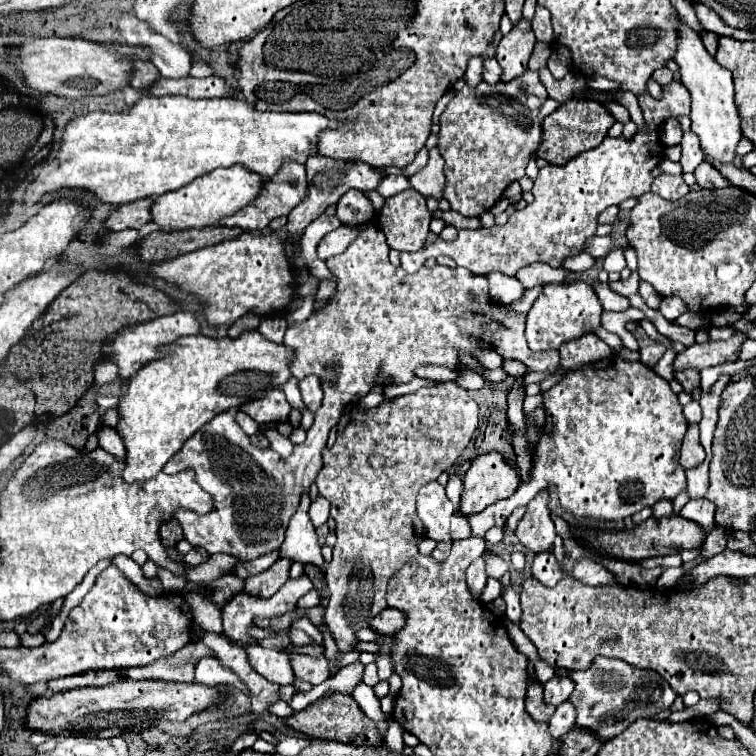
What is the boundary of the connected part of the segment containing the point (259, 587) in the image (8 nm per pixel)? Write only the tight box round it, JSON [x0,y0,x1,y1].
[243,558,293,598]

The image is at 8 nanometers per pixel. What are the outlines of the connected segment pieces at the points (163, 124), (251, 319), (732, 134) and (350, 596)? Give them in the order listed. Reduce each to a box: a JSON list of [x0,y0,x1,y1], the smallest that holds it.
[[25,96,343,206],[229,312,261,338],[673,24,741,162],[317,382,479,654]]

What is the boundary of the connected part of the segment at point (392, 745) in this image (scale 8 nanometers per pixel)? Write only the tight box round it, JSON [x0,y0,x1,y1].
[384,720,405,752]

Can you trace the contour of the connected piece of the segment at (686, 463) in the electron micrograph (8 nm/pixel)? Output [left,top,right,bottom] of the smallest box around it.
[679,424,705,468]

